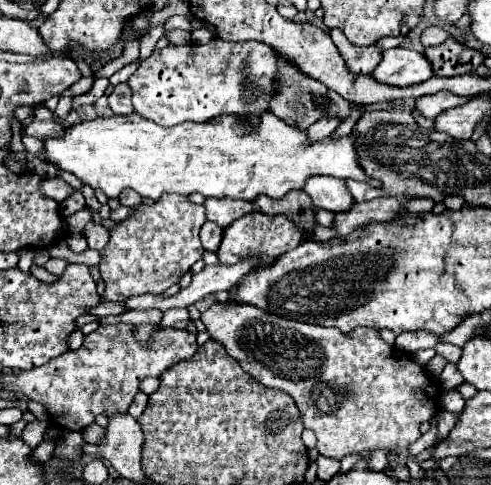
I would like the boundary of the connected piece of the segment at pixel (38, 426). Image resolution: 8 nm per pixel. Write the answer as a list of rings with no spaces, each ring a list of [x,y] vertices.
[[[32,421],[28,423],[21,434],[21,438],[24,443],[28,443],[32,449],[38,447],[38,443],[42,441],[44,433],[46,433],[46,427],[48,427],[48,421]]]

